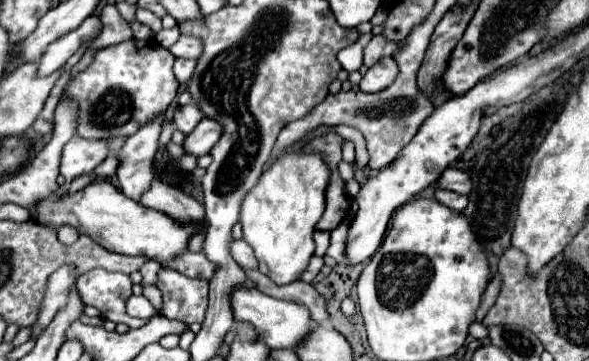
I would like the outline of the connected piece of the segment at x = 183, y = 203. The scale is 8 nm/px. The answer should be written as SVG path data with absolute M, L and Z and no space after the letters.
M153 179L151 189L147 191L147 195L143 195L141 203L155 211L165 213L167 217L175 219L179 225L193 225L195 233L191 235L187 247L193 253L199 253L203 249L205 209L197 199L189 197L179 187L171 187L167 183L163 183L161 179Z

